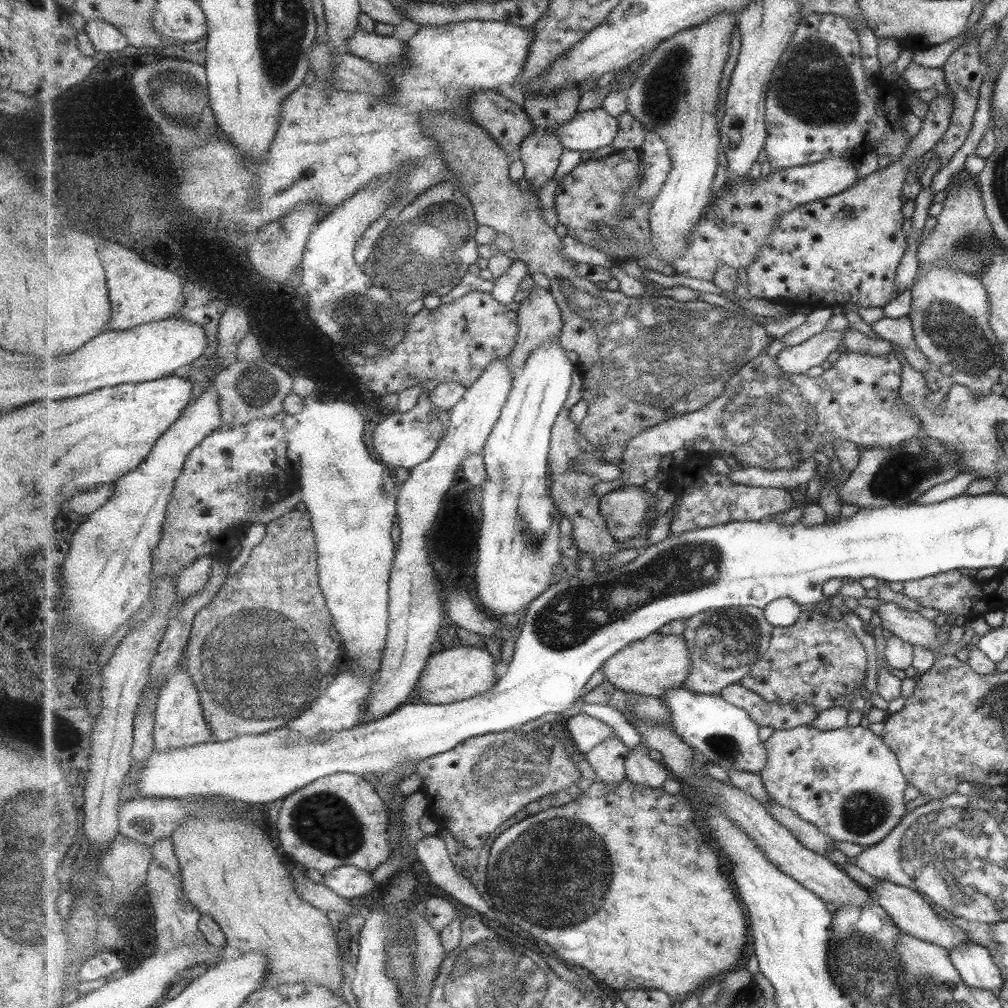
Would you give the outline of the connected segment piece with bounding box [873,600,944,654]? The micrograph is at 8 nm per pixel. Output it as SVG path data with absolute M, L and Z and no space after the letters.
M880 602L873 612L881 619L881 627L889 630L893 636L908 642L911 646L919 645L929 649L933 654L944 644L937 643L935 632L937 627L933 620L927 620L917 612L899 608L891 602Z

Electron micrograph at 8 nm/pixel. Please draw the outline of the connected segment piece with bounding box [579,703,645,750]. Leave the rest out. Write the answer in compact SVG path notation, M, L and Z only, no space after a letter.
M583 703L580 708L580 713L585 713L588 716L597 718L605 722L617 737L621 738L621 742L627 748L633 750L636 747L645 746L642 742L642 736L638 731L626 720L618 710L607 704L587 704Z

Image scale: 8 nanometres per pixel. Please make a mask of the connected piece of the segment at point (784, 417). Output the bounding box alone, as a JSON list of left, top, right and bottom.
[618,350,920,488]

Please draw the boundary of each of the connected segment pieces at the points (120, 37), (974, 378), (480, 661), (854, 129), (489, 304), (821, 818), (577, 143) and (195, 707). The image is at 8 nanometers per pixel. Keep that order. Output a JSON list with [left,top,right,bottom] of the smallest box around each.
[[81,20,129,52],[906,264,1005,410],[413,647,501,704],[766,13,910,172],[345,291,519,397],[761,723,907,848],[559,108,619,152],[154,665,214,751]]

